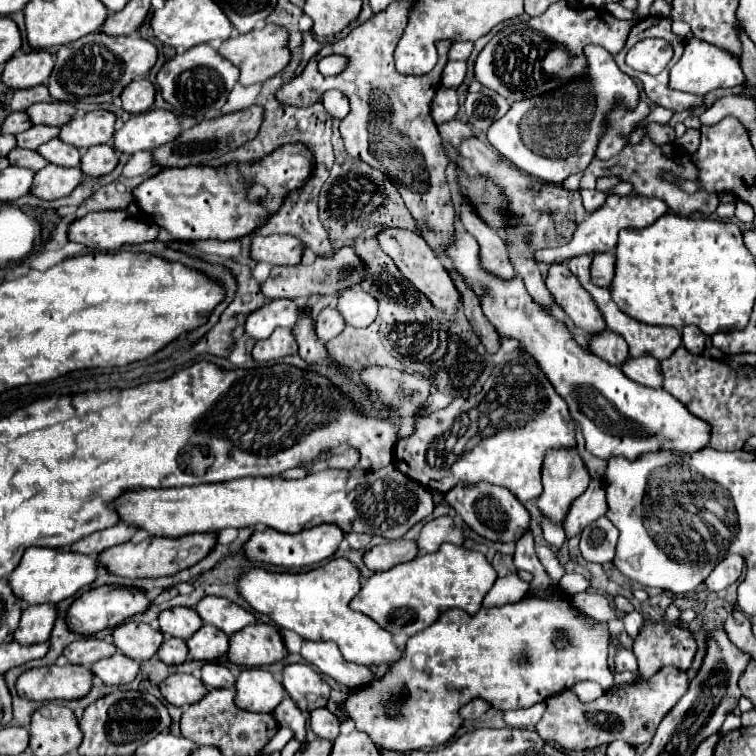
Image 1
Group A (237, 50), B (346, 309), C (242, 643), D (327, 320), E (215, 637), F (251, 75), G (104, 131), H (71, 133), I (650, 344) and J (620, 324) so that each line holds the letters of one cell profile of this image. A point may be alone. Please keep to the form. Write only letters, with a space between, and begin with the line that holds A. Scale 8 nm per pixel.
A F
B
C
D
E
G H
I J

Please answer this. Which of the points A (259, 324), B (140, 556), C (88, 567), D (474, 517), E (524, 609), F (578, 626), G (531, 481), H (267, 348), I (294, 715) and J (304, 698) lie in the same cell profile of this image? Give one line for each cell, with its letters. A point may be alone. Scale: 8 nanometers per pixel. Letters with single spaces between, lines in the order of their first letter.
A
B
C
D
E F
G
H
I
J

